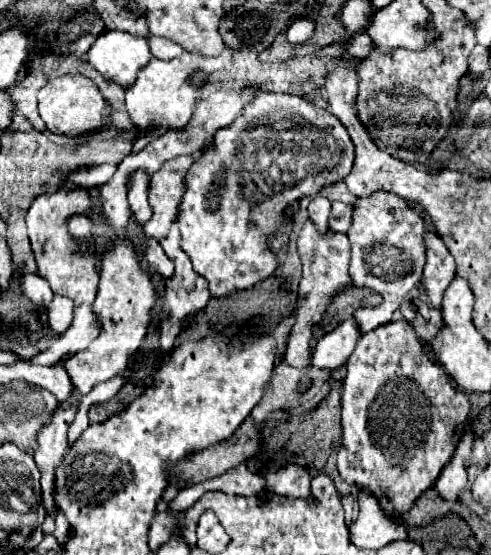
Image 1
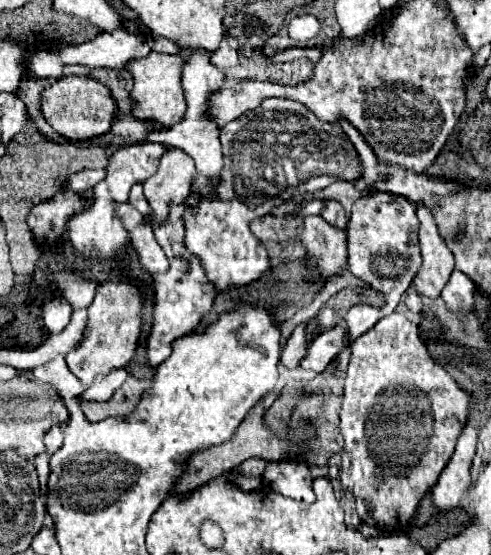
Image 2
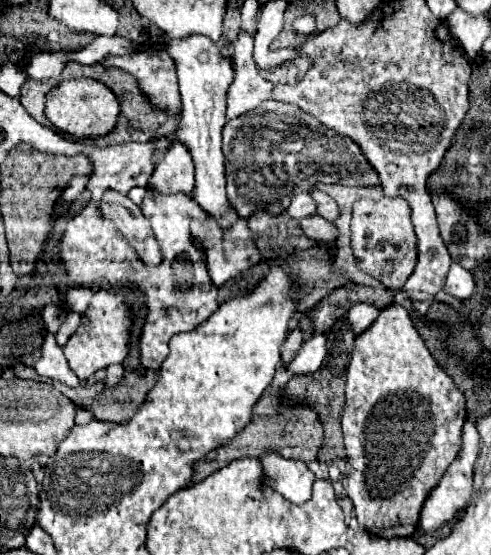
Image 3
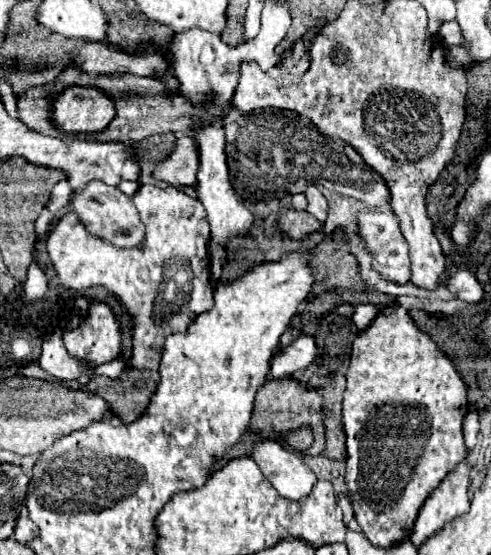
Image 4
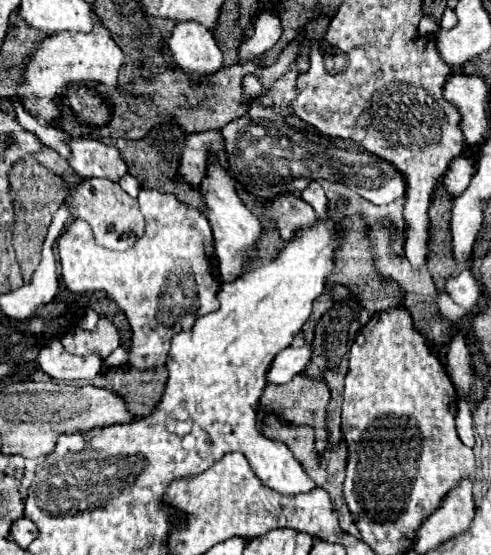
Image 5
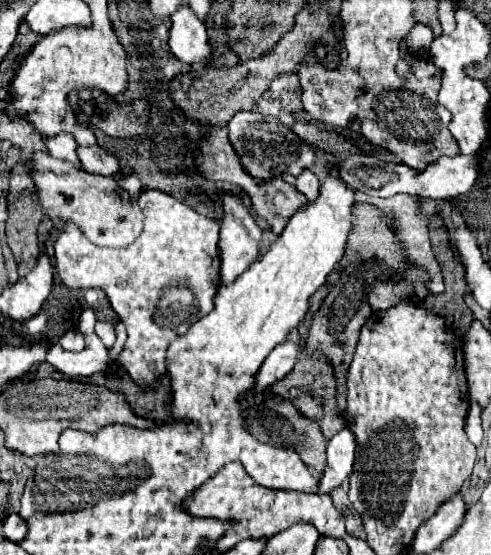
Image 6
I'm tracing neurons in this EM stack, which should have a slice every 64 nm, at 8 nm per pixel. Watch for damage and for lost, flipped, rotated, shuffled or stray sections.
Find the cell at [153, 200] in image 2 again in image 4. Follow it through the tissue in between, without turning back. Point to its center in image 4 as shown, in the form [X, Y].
[181, 169]

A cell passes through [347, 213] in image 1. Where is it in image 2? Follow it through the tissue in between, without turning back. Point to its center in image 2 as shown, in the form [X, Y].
[333, 212]

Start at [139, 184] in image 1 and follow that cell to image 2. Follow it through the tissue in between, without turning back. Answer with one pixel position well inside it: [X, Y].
[137, 197]

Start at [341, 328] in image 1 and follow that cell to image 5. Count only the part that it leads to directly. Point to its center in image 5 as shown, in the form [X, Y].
[291, 360]

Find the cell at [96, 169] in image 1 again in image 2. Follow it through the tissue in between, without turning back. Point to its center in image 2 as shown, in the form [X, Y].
[81, 182]

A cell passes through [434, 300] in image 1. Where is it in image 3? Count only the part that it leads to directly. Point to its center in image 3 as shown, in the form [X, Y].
[397, 84]

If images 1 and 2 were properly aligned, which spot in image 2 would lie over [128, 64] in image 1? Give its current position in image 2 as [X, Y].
[128, 64]

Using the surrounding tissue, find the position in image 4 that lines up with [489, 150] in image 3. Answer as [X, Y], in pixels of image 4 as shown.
[484, 158]

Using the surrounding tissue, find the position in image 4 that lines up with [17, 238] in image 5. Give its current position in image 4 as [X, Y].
[2, 238]

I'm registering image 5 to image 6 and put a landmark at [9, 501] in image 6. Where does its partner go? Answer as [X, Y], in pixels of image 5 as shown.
[11, 503]

